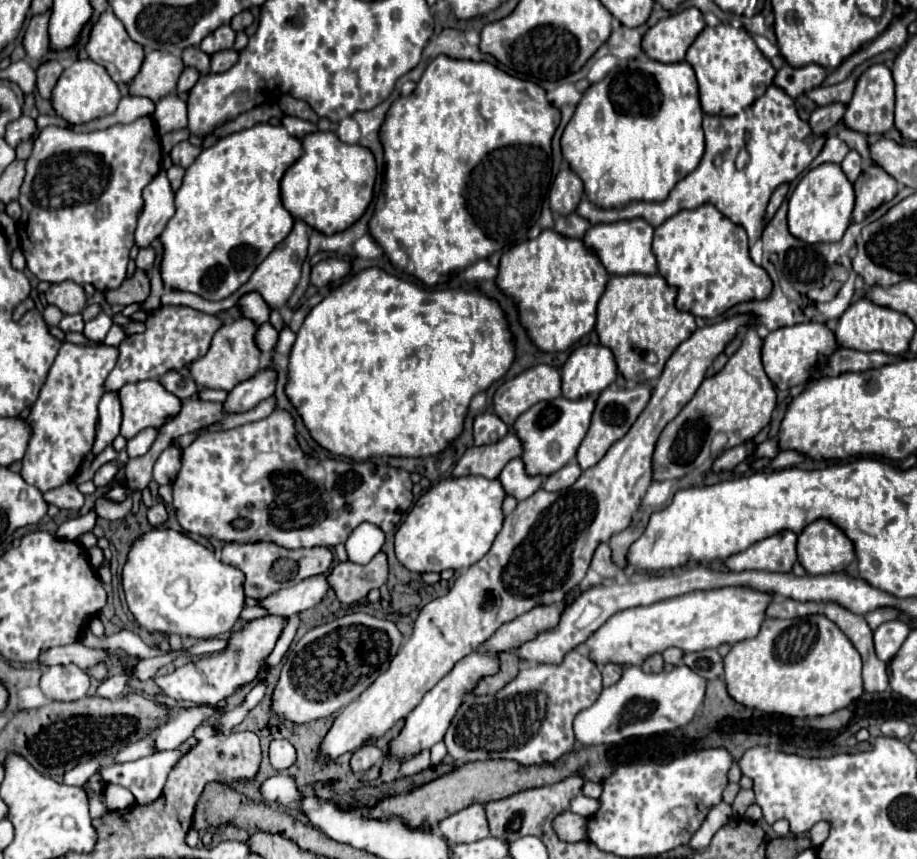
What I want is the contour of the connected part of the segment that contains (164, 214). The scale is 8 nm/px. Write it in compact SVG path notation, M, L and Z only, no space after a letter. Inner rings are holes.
M166 170L144 188L144 208L138 216L136 244L138 248L150 246L164 230L166 222L174 216L174 190L170 188Z

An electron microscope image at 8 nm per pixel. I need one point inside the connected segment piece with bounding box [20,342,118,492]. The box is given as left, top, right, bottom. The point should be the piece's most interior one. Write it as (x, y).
(62, 421)

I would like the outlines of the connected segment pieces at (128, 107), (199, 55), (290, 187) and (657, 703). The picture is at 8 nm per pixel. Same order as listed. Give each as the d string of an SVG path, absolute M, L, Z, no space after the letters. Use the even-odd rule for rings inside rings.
M124 96L118 104L118 110L110 116L86 122L86 124L78 124L78 126L68 126L76 132L94 132L94 130L104 130L112 124L128 124L134 122L140 116L152 116L154 114L154 102L148 98L138 98L138 96Z
M186 48L182 52L182 60L186 66L196 68L200 74L208 74L210 72L210 56L206 52L202 52L200 48Z
M312 132L302 138L302 156L286 170L280 182L284 208L322 234L350 228L372 202L376 162L368 148L344 144L334 132Z
M684 664L660 674L644 674L638 666L626 666L622 678L614 686L604 688L590 708L578 712L574 718L576 740L586 746L594 746L620 742L630 736L650 736L676 730L680 726L686 726L700 712L704 692L706 680ZM638 702L648 704L648 710ZM640 708L642 712L638 712Z

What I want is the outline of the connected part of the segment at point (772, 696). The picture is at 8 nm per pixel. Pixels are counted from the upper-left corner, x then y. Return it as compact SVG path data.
M824 614L780 620L766 618L758 636L742 640L730 648L724 656L724 680L728 694L748 708L756 708L768 714L782 714L794 718L806 716L826 716L836 710L846 708L856 700L862 690L862 660L852 642L842 634L842 630L828 620Z

